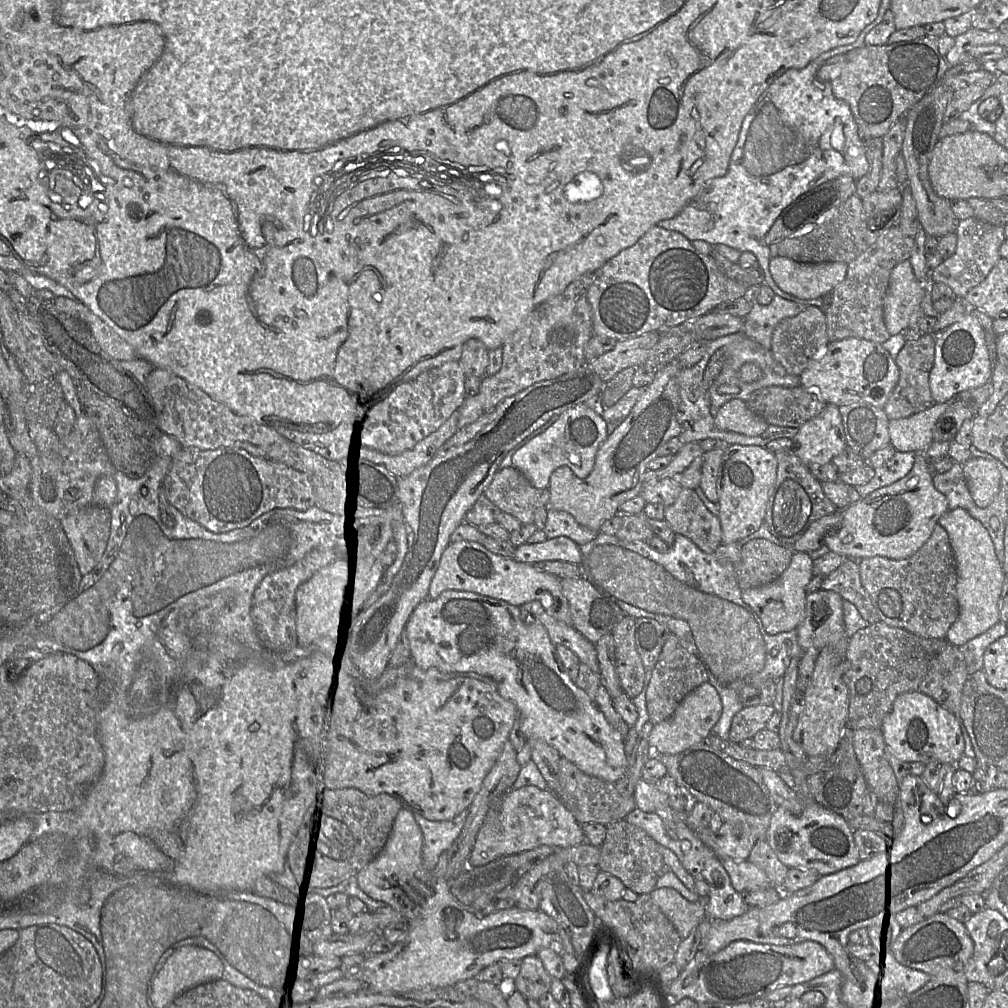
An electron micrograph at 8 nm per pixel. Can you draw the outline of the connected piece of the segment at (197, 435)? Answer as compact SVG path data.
M154 368L146 379L146 388L153 402L159 429L173 436L183 448L241 448L253 456L267 458L272 446L289 442L273 427L234 413L226 405L213 400L201 389L167 369Z

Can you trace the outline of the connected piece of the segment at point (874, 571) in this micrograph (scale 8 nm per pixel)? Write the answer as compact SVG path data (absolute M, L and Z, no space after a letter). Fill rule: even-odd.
M937 523L929 539L908 558L894 560L883 556L873 556L857 561L861 583L868 592L880 621L923 638L946 639L948 630L959 616L959 605L956 592L955 558L948 534L942 526Z

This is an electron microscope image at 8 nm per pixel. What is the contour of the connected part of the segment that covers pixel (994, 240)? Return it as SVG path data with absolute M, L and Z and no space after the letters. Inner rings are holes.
M971 217L960 220L956 229L957 246L954 254L944 260L932 274L933 283L948 285L957 299L965 299L967 293L989 275L1000 260L1000 246L1006 240L1004 226L993 225Z

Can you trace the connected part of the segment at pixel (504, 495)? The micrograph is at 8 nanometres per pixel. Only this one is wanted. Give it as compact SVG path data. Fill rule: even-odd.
M507 466L496 473L485 496L501 512L515 517L521 524L532 524L534 512L539 507L547 507L549 490L535 488L516 468Z

